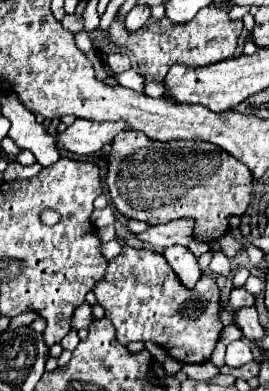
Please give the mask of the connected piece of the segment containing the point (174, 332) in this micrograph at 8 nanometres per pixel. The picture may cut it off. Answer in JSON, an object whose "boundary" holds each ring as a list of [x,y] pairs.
{"boundary":[[[125,246],[121,254],[109,262],[107,276],[95,286],[95,296],[105,308],[105,316],[113,322],[121,344],[151,340],[183,364],[207,362],[223,332],[223,320],[219,316],[221,294],[215,280],[203,274],[197,286],[189,290],[181,286],[181,280],[173,274],[171,266],[167,266],[163,254],[153,250]]]}

